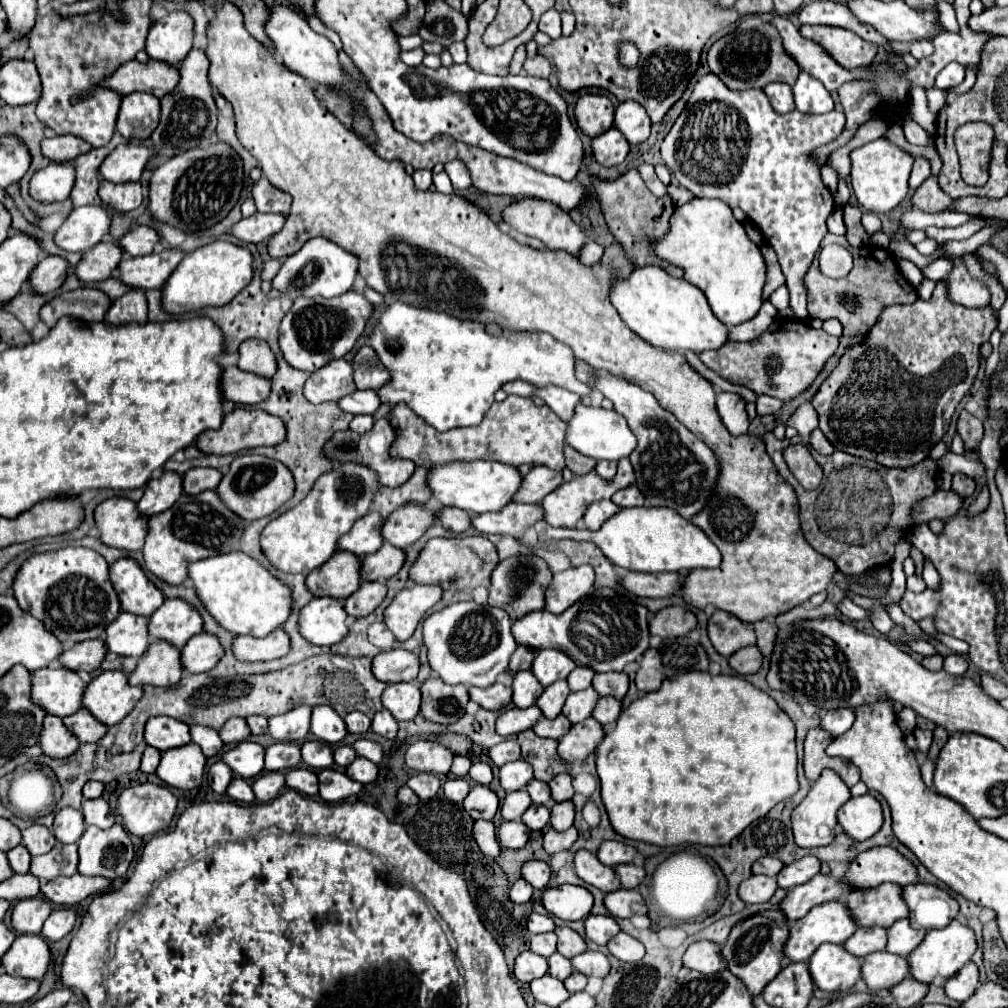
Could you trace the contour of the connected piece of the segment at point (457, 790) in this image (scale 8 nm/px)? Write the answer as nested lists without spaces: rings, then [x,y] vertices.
[[[462,778],[446,780],[442,788],[444,788],[446,798],[448,798],[448,800],[452,800],[452,802],[462,802],[462,800],[468,796],[468,792],[470,792],[468,782],[466,782],[466,780],[462,780]]]

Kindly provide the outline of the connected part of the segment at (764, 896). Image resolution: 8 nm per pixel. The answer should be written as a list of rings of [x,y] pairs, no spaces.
[[[750,876],[748,880],[744,880],[740,884],[740,898],[746,902],[746,904],[758,904],[758,902],[768,902],[774,892],[776,892],[778,884],[776,884],[776,878],[770,878],[770,876]]]

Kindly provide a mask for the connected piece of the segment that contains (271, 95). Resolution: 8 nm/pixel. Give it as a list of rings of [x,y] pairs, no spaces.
[[[226,2],[210,22],[206,56],[210,60],[208,78],[212,86],[216,86],[234,108],[236,134],[240,142],[260,162],[266,178],[292,196],[292,208],[284,228],[268,242],[272,258],[286,258],[294,254],[300,250],[302,238],[328,238],[360,258],[358,272],[366,286],[386,296],[388,302],[400,300],[412,306],[446,312],[460,320],[498,324],[502,330],[510,332],[548,332],[568,344],[578,360],[636,382],[644,390],[652,392],[660,406],[672,412],[690,432],[712,448],[720,466],[716,490],[712,492],[708,506],[704,506],[700,514],[692,516],[692,522],[718,546],[722,564],[714,570],[692,570],[686,576],[682,596],[688,604],[700,610],[714,604],[716,608],[738,616],[742,622],[758,622],[788,612],[810,596],[824,592],[830,582],[834,582],[838,568],[830,558],[824,558],[806,542],[798,520],[800,506],[796,502],[794,488],[770,462],[762,438],[728,434],[728,428],[720,422],[714,404],[714,386],[692,370],[680,352],[656,350],[624,326],[624,320],[610,302],[610,290],[616,278],[628,278],[634,268],[626,260],[618,242],[608,246],[596,264],[586,266],[580,258],[564,250],[536,250],[516,242],[508,234],[500,232],[480,206],[458,194],[446,196],[440,192],[418,190],[402,162],[384,162],[376,156],[326,110],[314,88],[300,74],[294,74],[284,64],[276,62],[270,50],[248,34],[242,22],[242,12],[230,2]]]

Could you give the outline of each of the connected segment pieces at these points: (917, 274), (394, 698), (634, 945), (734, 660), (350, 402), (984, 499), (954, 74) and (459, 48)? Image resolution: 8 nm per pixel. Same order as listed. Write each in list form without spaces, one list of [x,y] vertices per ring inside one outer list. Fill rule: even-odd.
[[[898,260],[898,266],[900,266],[900,272],[912,282],[912,286],[918,286],[918,284],[920,284],[922,272],[918,270],[916,264],[912,264],[910,260]]]
[[[414,682],[388,684],[382,694],[382,704],[386,710],[392,712],[396,720],[412,720],[418,716],[422,704],[420,686],[416,686]]]
[[[618,932],[610,942],[608,942],[608,950],[622,962],[640,962],[644,958],[644,944],[634,940],[630,934],[626,932]]]
[[[756,646],[740,648],[736,654],[730,656],[730,666],[738,674],[756,674],[762,666],[762,652]]]
[[[356,390],[338,400],[340,408],[350,414],[376,414],[382,406],[376,390]]]
[[[984,488],[980,492],[980,496],[968,506],[968,514],[978,514],[980,510],[984,510],[988,506],[988,502],[990,502],[990,494],[988,494],[988,488]]]
[[[950,62],[938,76],[936,76],[936,88],[952,88],[964,80],[964,68],[956,62]]]
[[[456,42],[456,44],[448,46],[448,52],[452,54],[456,64],[462,64],[462,62],[468,60],[468,52],[466,52],[466,44],[464,42]]]

